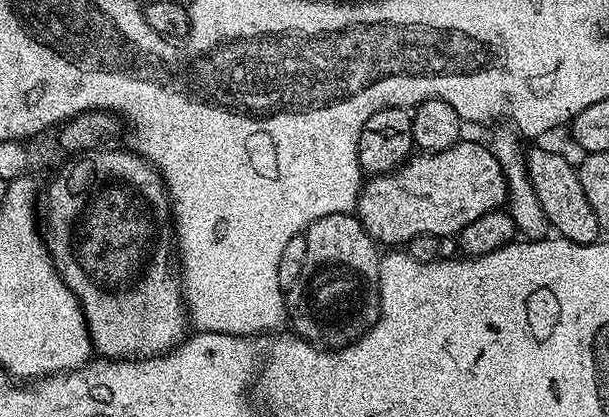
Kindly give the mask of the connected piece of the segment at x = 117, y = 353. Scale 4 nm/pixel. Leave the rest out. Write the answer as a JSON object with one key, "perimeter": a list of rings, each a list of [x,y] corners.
{"perimeter":[[[104,147],[98,151],[88,151],[82,155],[76,156],[68,165],[63,165],[59,169],[59,174],[52,179],[47,185],[47,194],[42,194],[41,197],[41,217],[45,222],[45,240],[47,243],[47,252],[51,254],[51,261],[55,265],[55,269],[59,272],[59,277],[69,287],[69,291],[73,291],[73,295],[79,300],[80,307],[83,308],[83,318],[87,320],[87,329],[91,332],[91,343],[94,352],[103,359],[142,359],[144,357],[157,357],[160,353],[167,353],[169,350],[175,348],[180,341],[184,340],[189,333],[189,318],[187,315],[187,306],[183,304],[183,286],[181,284],[180,274],[177,272],[177,261],[173,256],[173,229],[169,222],[172,220],[171,206],[169,204],[169,198],[167,196],[167,186],[163,183],[163,178],[160,177],[158,169],[155,166],[150,165],[145,158],[139,156],[134,151],[128,151],[123,149],[111,149],[115,147]]]}

